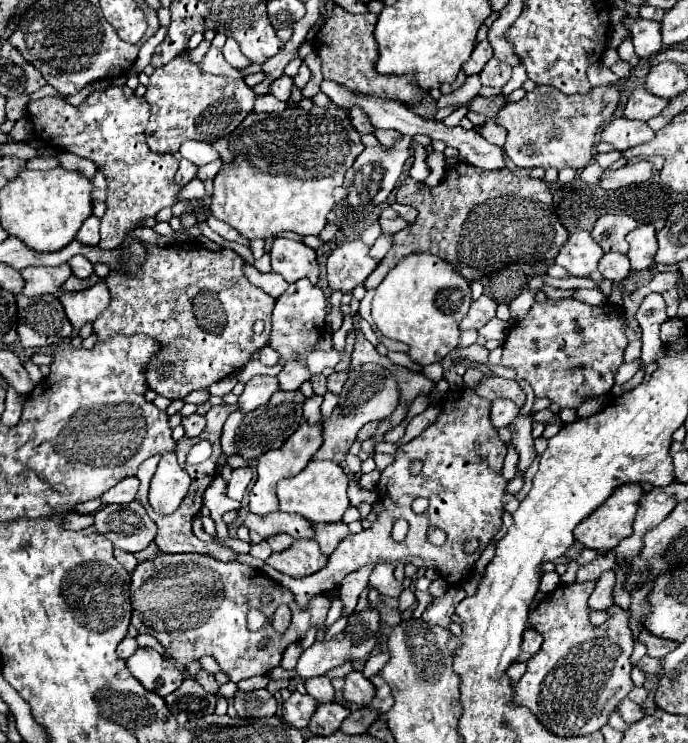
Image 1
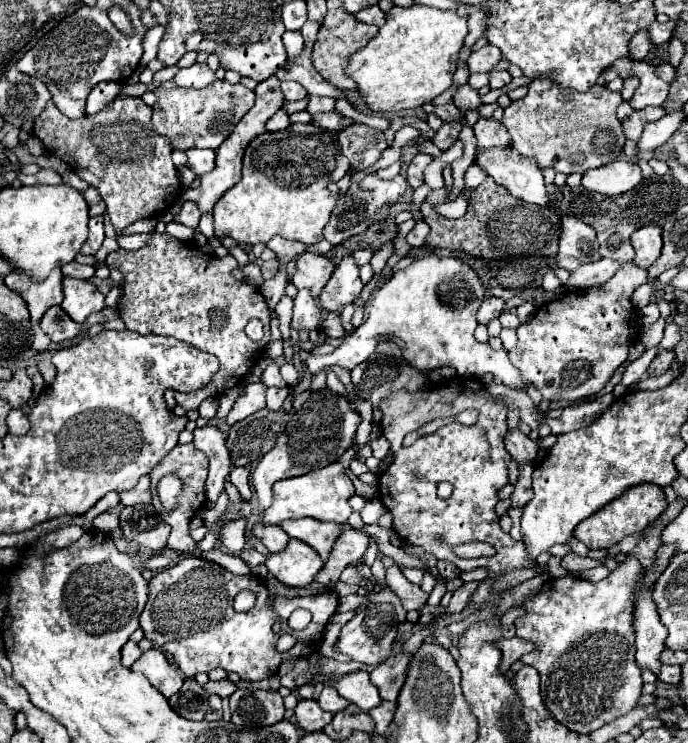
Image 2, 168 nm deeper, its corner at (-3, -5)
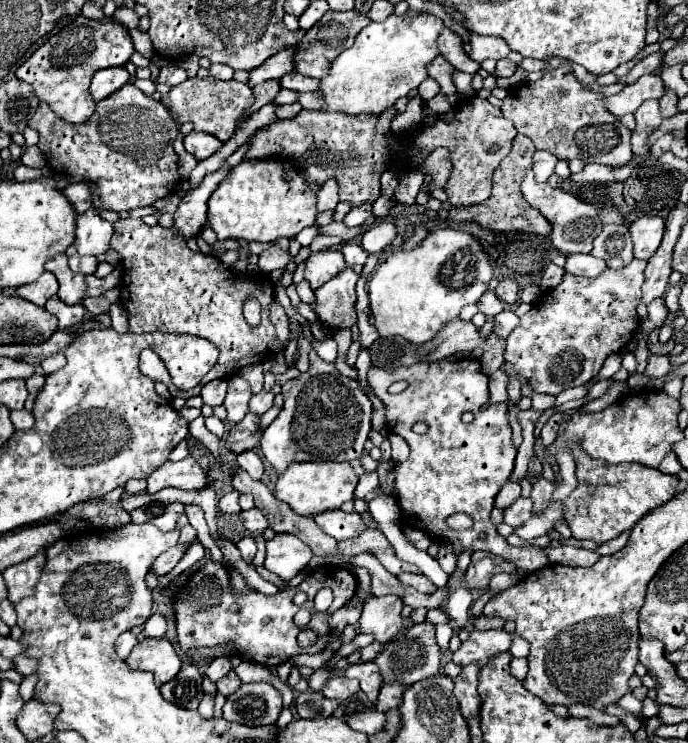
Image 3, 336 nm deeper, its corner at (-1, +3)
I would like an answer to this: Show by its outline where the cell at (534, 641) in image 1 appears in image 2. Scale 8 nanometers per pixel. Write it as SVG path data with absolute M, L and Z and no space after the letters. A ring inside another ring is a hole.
M518 636L502 640L502 654L504 654L502 666L500 666L502 674L506 674L516 660L520 660L524 654L534 652L534 650L536 650L536 644L532 644L532 642L528 642L528 640L522 640L522 638L518 638Z

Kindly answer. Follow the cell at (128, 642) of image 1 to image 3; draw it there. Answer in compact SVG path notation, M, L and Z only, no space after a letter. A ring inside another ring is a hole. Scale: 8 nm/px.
M124 632L124 634L120 634L118 640L116 640L116 654L124 660L124 658L132 652L132 648L134 648L136 644L138 644L136 636L134 636L132 632Z

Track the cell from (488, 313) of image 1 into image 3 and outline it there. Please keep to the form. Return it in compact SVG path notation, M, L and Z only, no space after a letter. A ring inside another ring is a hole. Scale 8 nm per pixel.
M506 278L506 280L502 280L498 286L496 286L496 296L504 302L504 304L508 304L508 306L514 306L518 300L520 300L520 286L518 286L518 282L514 280L514 278Z

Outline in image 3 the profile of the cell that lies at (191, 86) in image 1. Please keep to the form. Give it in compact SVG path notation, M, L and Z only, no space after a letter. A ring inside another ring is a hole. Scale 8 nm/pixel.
M212 76L206 78L192 78L172 88L170 94L162 96L162 102L166 108L170 108L176 114L176 122L194 122L194 130L206 132L216 136L220 142L226 142L232 138L236 124L244 116L244 112L252 106L254 94L248 84L236 82L236 80L216 80Z

